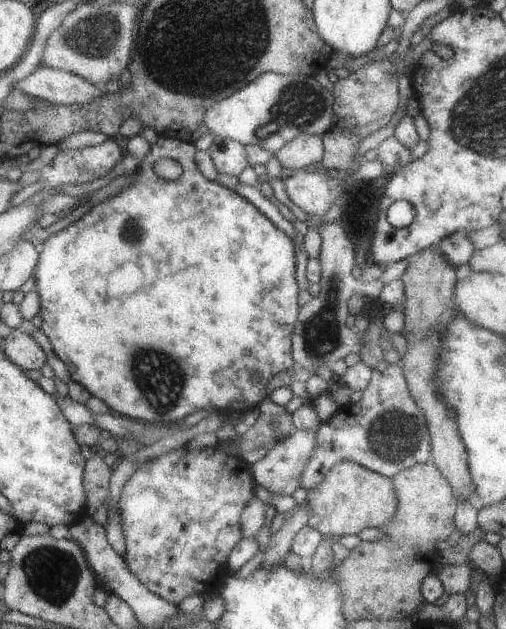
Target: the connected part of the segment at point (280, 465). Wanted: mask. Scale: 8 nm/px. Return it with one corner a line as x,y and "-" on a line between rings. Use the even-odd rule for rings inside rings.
318,428
316,430
292,431
282,442
266,452
263,458
250,465
250,473
255,485
263,486
272,494
290,495
294,492
300,482
300,472
302,472
304,464
308,462
312,448
314,448
316,432
318,432

